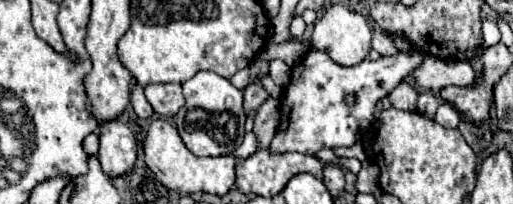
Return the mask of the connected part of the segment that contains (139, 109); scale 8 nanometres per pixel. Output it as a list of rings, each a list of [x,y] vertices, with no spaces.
[[[136,84],[136,86],[132,88],[132,96],[130,96],[130,104],[132,104],[134,112],[136,112],[136,114],[138,114],[140,118],[150,118],[150,116],[154,114],[152,106],[148,104],[148,100],[146,100],[146,96],[144,96],[144,88],[142,88],[140,84]]]

